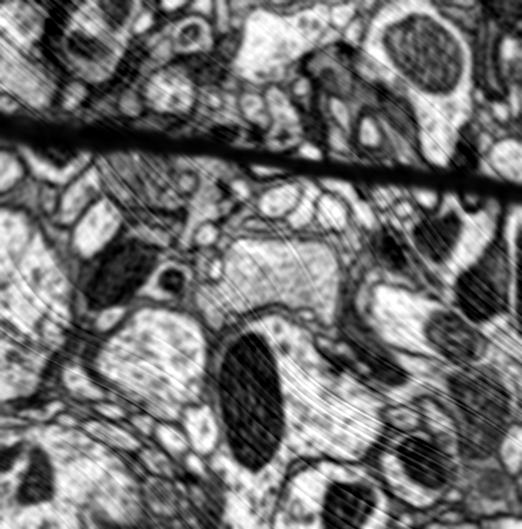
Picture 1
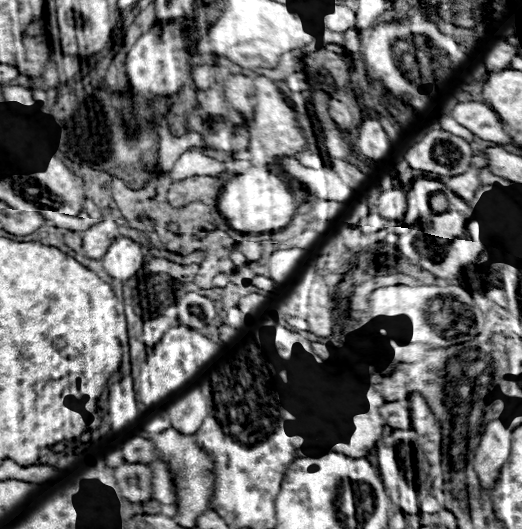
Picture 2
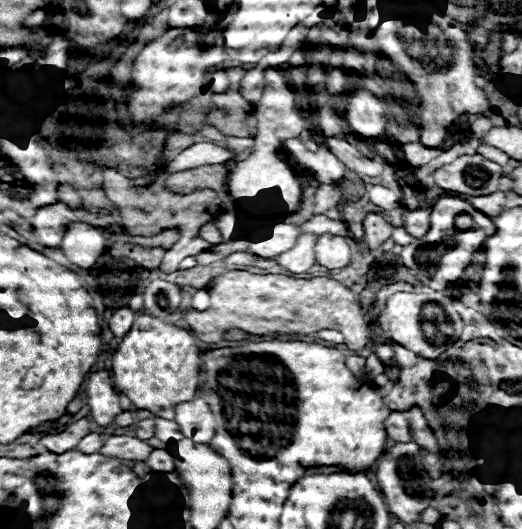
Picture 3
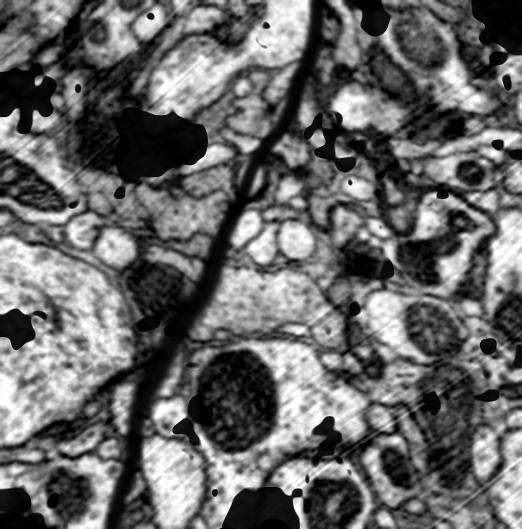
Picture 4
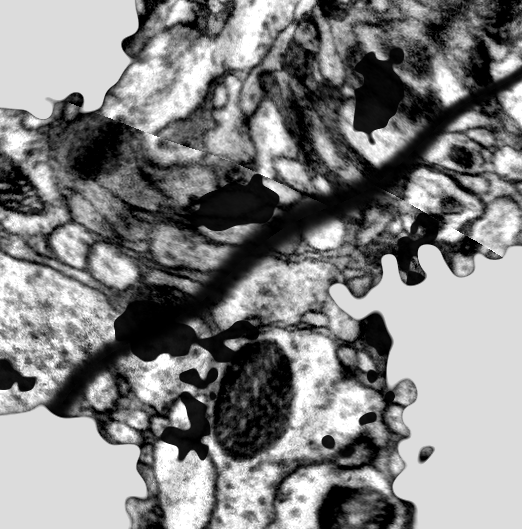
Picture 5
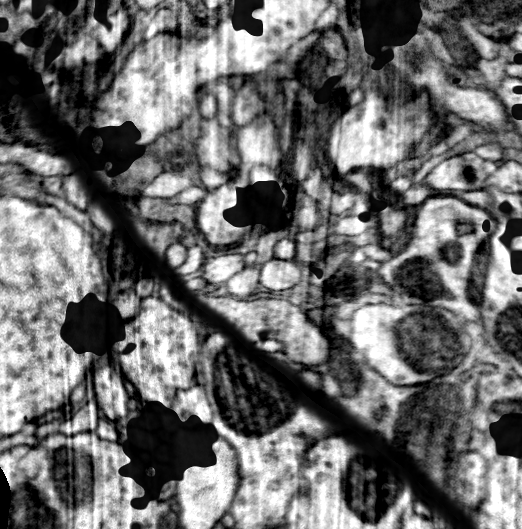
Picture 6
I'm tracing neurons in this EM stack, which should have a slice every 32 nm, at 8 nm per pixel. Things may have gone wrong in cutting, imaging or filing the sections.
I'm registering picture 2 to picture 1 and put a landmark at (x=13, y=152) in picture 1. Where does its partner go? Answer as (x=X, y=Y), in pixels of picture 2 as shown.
(x=6, y=201)

